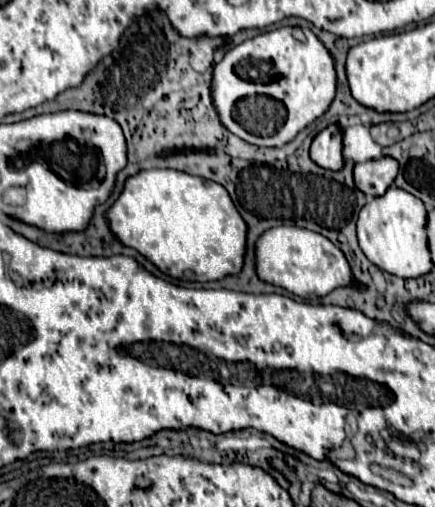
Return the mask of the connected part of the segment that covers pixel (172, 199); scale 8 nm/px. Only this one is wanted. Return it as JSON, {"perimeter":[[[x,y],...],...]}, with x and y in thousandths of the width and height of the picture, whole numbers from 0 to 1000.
{"perimeter":[[[338,333],[283,361],[269,396],[246,412],[255,460],[315,491],[370,538],[411,554],[499,554],[549,538],[563,499],[563,440],[503,361],[398,333]]]}

